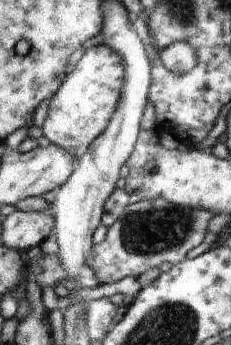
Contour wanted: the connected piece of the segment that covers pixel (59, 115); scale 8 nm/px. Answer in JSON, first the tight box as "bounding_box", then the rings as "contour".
{"bounding_box":[41,45,124,151],"contour":[[[106,45],[88,48],[51,97],[45,122],[41,127],[43,135],[65,150],[86,151],[102,135],[116,111],[123,79],[124,69],[116,51]]]}

